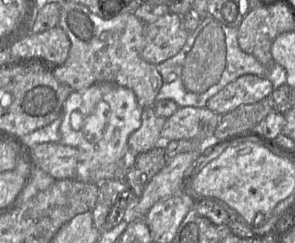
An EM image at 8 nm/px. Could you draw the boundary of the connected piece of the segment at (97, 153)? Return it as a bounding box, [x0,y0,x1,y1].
[60,82,142,183]

